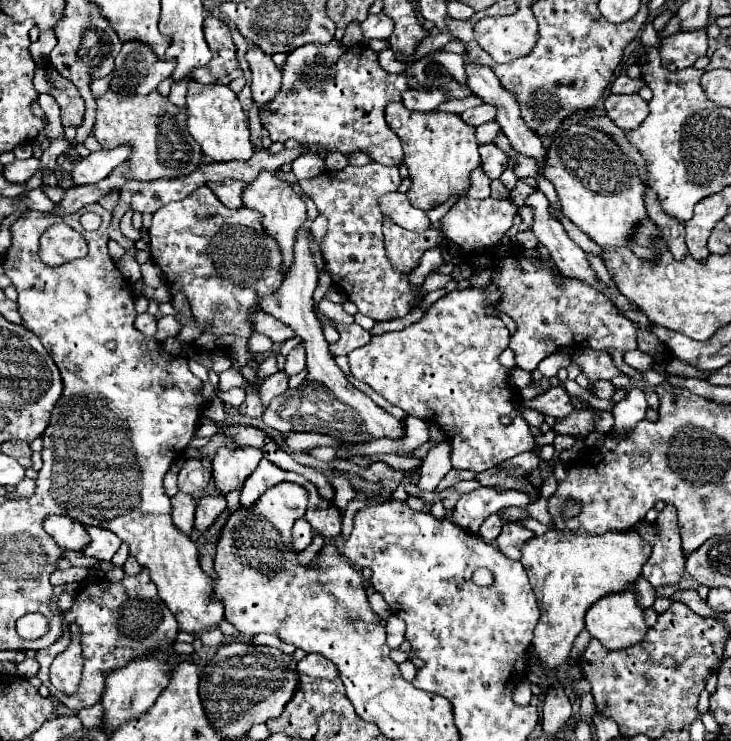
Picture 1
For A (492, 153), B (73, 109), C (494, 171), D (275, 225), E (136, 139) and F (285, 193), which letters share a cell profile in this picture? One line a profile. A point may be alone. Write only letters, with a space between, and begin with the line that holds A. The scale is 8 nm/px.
A C
B
D F
E

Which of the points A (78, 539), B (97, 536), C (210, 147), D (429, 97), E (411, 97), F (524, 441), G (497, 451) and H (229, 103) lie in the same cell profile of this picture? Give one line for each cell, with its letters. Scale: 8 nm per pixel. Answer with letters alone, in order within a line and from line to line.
A
B
C H
D E
F G

